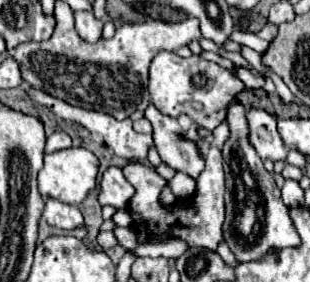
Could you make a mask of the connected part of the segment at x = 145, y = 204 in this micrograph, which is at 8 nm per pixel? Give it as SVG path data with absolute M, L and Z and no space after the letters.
M211 147L205 153L205 169L197 179L197 191L189 201L177 201L175 205L165 207L159 199L167 181L155 173L153 167L147 167L139 161L129 161L123 167L125 179L135 187L135 195L129 201L129 215L133 219L133 229L145 237L143 243L161 243L167 239L181 239L189 247L203 247L209 251L217 251L223 237L223 221L225 221L225 177L221 165L221 151Z

